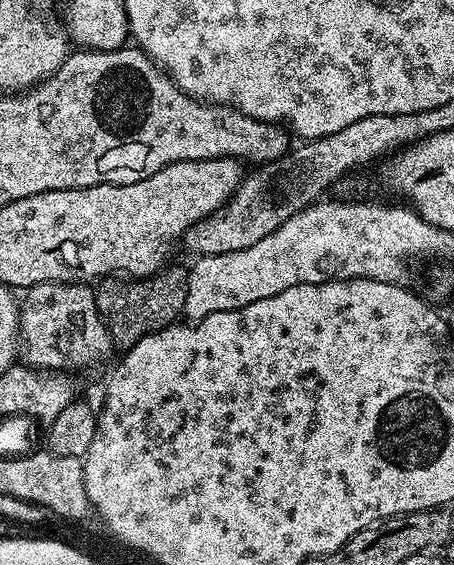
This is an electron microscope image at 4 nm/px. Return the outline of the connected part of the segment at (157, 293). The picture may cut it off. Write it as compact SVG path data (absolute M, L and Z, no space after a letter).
M164 266L155 275L139 277L134 281L123 277L108 277L98 284L95 307L99 310L99 318L114 346L116 343L119 349L132 347L137 341L141 341L141 337L169 326L184 314L188 268L171 266Z

